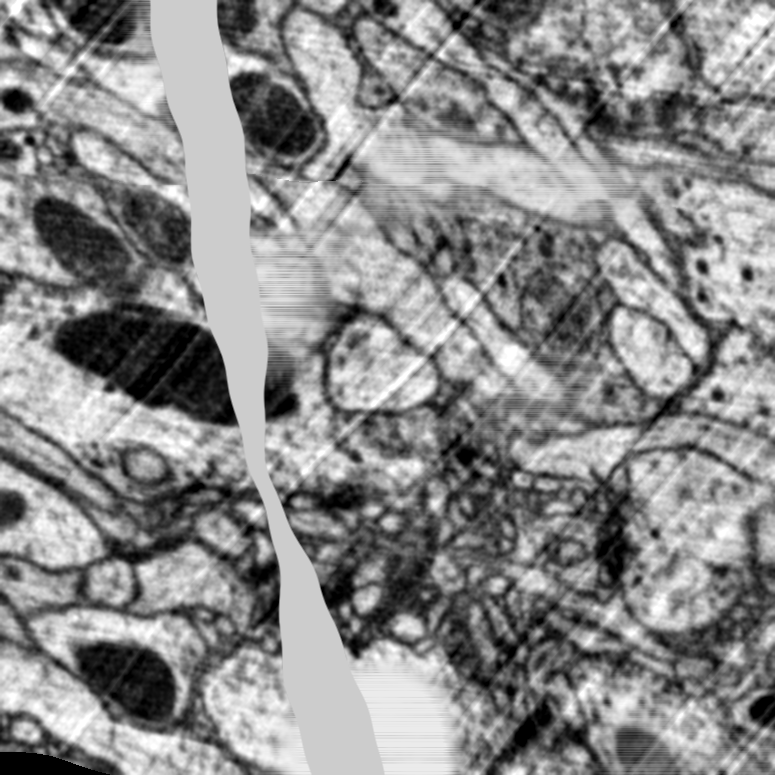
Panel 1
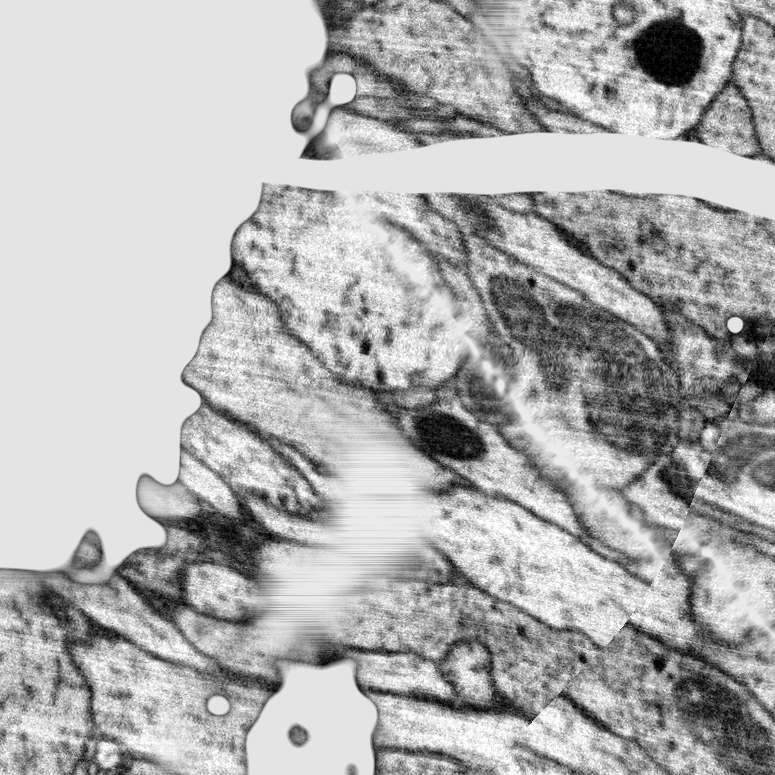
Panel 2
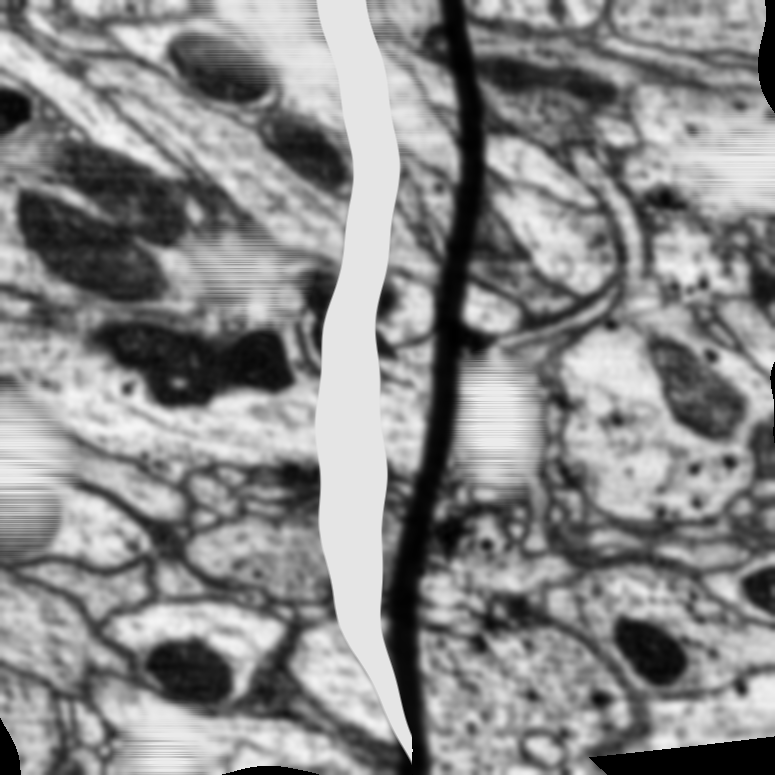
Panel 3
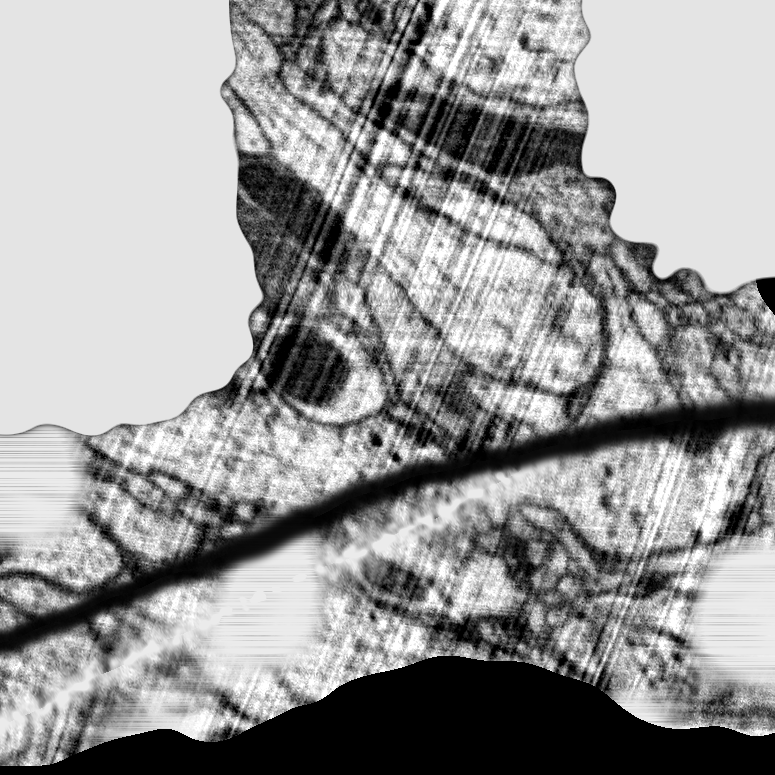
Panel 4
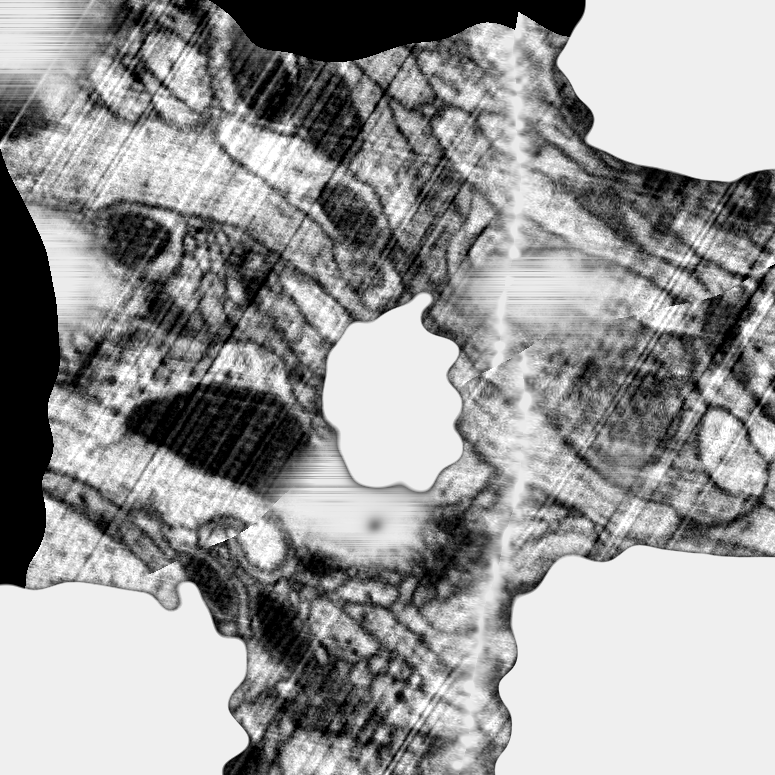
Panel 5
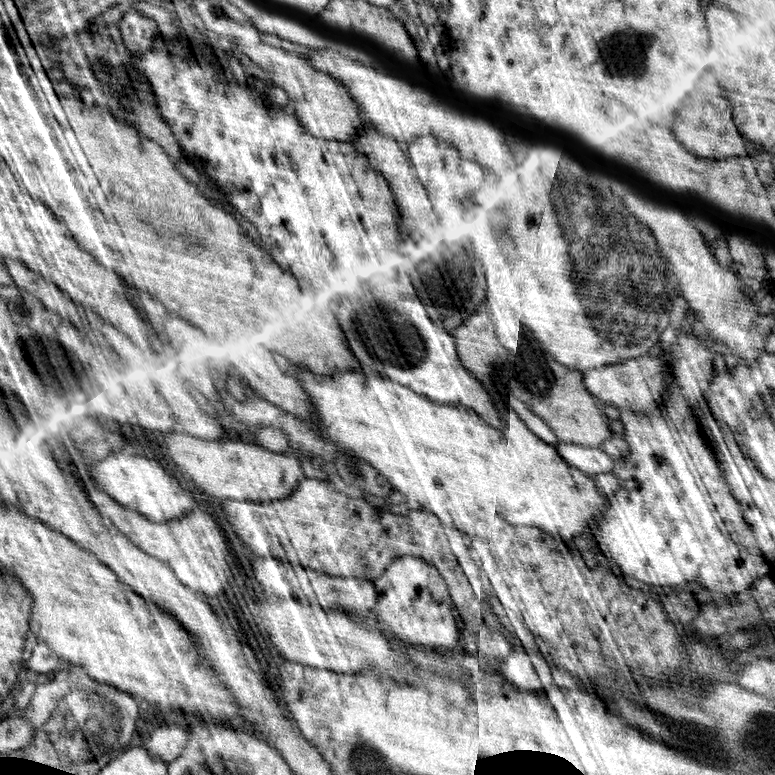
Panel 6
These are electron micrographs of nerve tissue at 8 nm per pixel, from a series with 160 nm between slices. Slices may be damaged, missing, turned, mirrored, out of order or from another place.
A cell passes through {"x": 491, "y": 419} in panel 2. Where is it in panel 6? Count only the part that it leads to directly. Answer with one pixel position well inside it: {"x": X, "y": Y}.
{"x": 450, "y": 280}

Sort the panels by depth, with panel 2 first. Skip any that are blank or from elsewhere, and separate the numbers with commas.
2, 6, 4, 3, 1, 5

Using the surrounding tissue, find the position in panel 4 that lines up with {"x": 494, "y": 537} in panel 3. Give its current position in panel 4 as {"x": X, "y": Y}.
{"x": 486, "y": 559}

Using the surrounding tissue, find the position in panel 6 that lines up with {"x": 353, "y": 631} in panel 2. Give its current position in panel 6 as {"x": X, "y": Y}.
{"x": 306, "y": 550}

